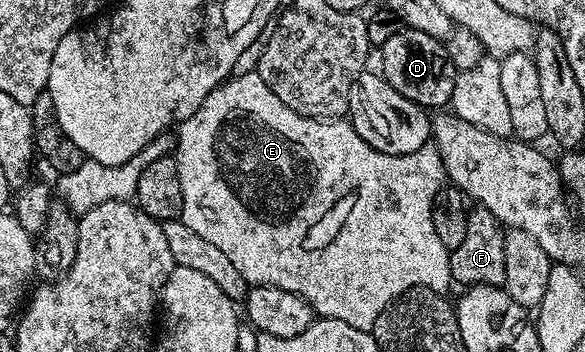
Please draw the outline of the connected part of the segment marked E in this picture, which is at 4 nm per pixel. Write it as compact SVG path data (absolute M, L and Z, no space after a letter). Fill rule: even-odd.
M257 75L238 78L233 83L238 92L225 92L225 90L210 92L208 98L204 98L202 105L196 110L196 114L192 114L177 125L176 159L180 170L180 190L184 190L184 206L180 218L192 230L196 230L200 238L212 242L212 246L217 246L232 261L232 266L240 270L247 285L271 284L273 288L288 290L292 294L303 296L319 317L348 322L348 326L356 326L356 330L365 332L370 332L376 318L380 318L383 310L401 292L407 292L409 288L421 286L443 294L449 293L449 288L452 288L451 249L446 248L444 242L440 242L436 226L432 226L432 202L439 190L447 183L446 171L437 148L427 146L403 156L384 154L368 146L368 142L364 142L364 138L356 134L353 124L345 119L333 122L313 120L296 114L296 110L288 110L288 106L284 106L284 102L280 102L276 94L265 90L254 93L260 88ZM234 107L242 108L242 112L230 112L230 108Z

